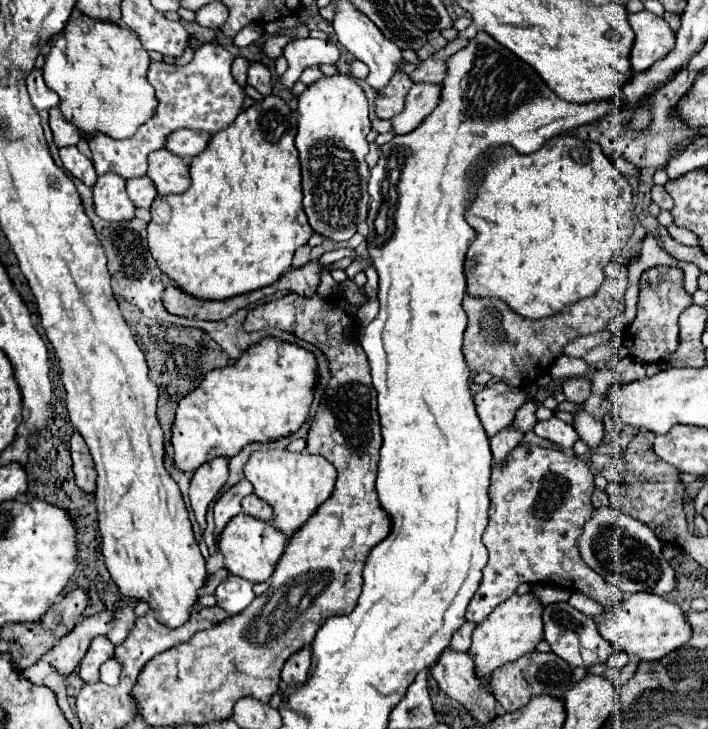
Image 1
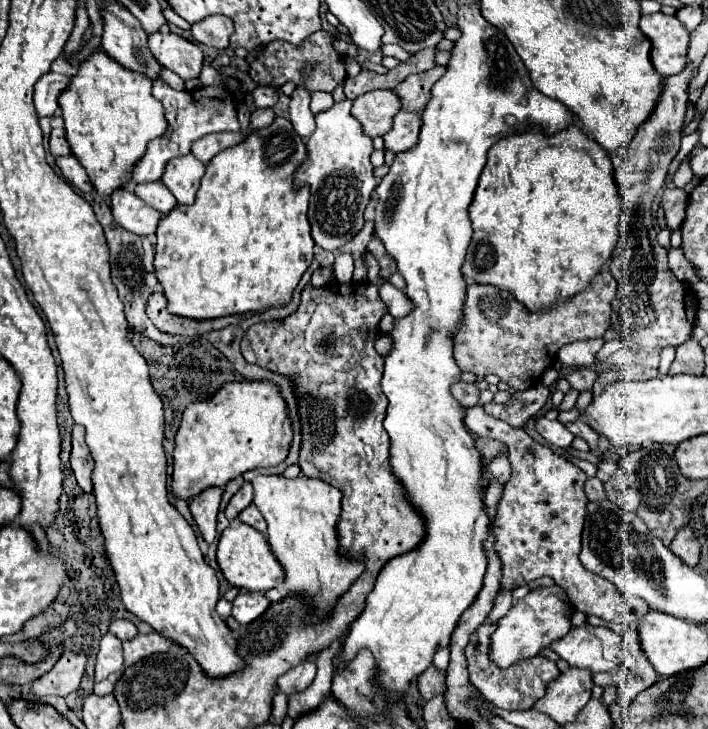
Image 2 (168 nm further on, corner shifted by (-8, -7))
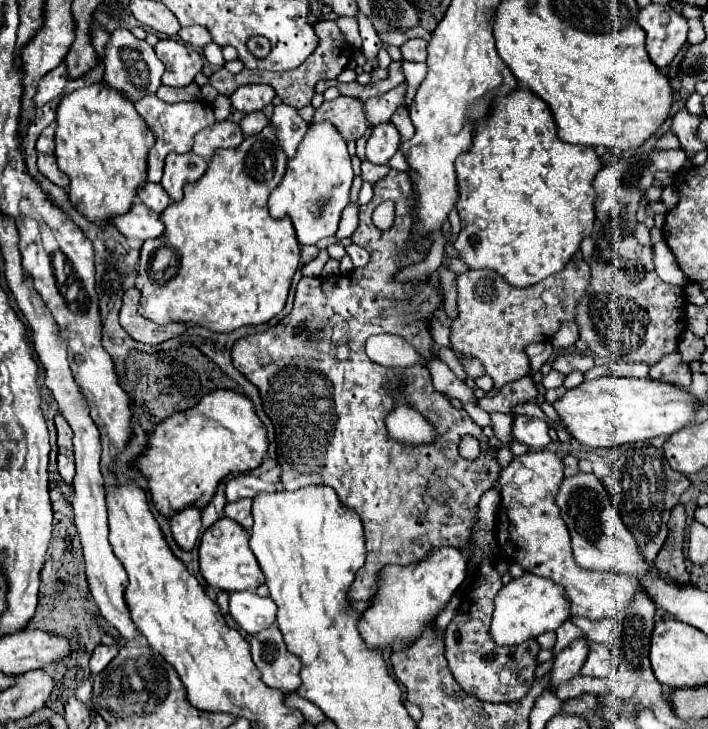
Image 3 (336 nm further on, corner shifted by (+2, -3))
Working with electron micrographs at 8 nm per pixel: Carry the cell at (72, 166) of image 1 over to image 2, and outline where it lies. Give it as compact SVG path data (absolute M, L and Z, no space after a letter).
M59 156L59 158L55 158L55 164L61 168L67 182L73 184L77 190L87 192L87 194L95 192L87 172L83 172L83 166L79 164L79 160L75 160L75 156Z

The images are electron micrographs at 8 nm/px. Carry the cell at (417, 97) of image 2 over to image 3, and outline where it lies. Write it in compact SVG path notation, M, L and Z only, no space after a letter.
M403 82L403 84L399 84L397 88L389 90L383 96L375 96L375 98L369 98L369 100L363 100L369 124L377 126L377 124L389 122L391 116L393 116L393 112L397 110L397 106L403 106L405 90L407 90L407 84Z

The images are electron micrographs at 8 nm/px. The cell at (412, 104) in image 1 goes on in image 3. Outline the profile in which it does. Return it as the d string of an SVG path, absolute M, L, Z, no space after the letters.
M391 122L379 124L373 128L371 138L367 140L365 158L371 164L387 164L399 146L399 132Z

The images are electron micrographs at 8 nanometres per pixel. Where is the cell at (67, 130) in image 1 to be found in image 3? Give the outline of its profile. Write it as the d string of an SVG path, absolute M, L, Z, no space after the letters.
M51 124L51 126L47 126L43 132L41 132L41 136L39 136L39 140L37 140L37 152L43 152L43 154L53 154L53 150L55 150L55 124Z

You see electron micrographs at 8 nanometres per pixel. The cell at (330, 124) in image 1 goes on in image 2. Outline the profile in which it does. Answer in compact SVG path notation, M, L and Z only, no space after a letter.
M353 100L333 104L329 110L315 114L317 128L307 140L309 158L295 174L295 184L311 186L309 224L315 244L323 250L337 252L347 244L365 224L365 208L371 200L371 192L377 186L373 176L373 164L369 160L373 152L373 140L365 136L359 120L351 116Z

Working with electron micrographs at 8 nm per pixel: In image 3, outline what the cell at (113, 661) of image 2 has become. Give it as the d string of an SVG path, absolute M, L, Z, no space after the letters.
M99 644L91 656L91 672L93 674L101 672L117 656L117 652L119 652L119 646L115 646L115 644L111 644L111 646Z

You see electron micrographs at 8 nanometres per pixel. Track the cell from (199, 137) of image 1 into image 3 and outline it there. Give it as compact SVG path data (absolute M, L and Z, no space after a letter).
M229 120L223 122L215 122L213 126L201 130L195 136L195 144L193 144L193 152L203 156L207 162L213 158L213 154L221 148L237 148L241 142L245 140L241 126Z

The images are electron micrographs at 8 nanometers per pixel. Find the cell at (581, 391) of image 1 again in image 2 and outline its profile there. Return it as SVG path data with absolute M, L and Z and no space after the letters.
M581 368L581 370L575 370L575 372L567 374L565 378L569 380L569 384L571 384L573 390L585 392L585 390L591 390L591 388L593 388L593 384L595 384L595 380L597 380L597 372L587 370L587 368Z

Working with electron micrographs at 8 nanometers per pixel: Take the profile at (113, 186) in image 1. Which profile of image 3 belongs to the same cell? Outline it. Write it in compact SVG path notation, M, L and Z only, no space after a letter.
M137 202L129 214L123 216L115 216L113 224L117 226L117 230L123 236L133 236L139 240L149 240L149 238L157 238L165 232L165 226L161 222L161 218L149 210L145 204Z

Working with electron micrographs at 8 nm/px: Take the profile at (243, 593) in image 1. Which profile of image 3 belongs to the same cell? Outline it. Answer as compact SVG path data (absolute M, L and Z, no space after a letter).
M243 590L231 594L231 616L249 634L269 628L275 622L277 606L271 598L261 598L255 592Z

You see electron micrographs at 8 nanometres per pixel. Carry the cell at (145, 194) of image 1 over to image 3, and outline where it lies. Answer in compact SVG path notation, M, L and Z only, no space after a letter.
M147 182L145 184L145 188L137 194L137 198L145 204L145 206L149 206L151 210L155 210L155 212L163 212L167 206L169 206L169 202L171 202L171 198L167 196L167 192L161 188L161 184L153 184L153 182Z

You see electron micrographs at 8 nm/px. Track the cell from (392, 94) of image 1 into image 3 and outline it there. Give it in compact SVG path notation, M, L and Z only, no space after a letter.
M339 96L331 102L323 102L321 108L315 110L311 124L325 122L325 120L329 120L347 142L359 140L369 126L369 122L365 120L363 102L351 96Z

